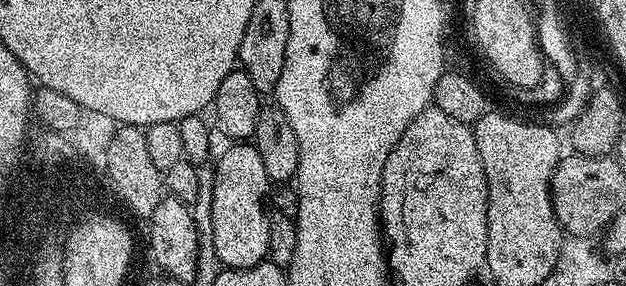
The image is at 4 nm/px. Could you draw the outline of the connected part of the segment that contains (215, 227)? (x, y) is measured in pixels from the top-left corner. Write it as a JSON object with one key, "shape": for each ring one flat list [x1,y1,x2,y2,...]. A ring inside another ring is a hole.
{"shape":[[254,145,229,146,212,178,212,250,221,267,245,270,268,258,270,181]]}

